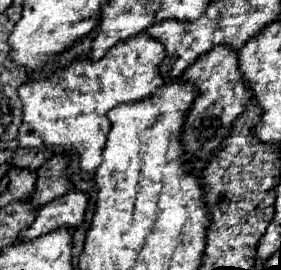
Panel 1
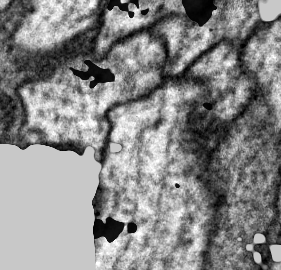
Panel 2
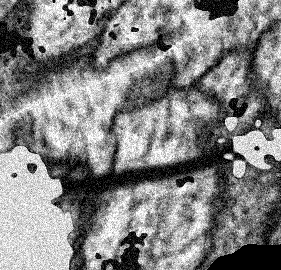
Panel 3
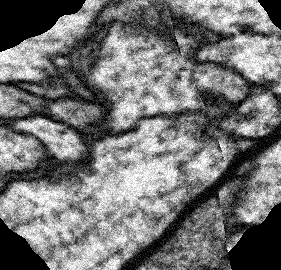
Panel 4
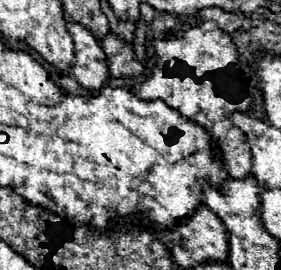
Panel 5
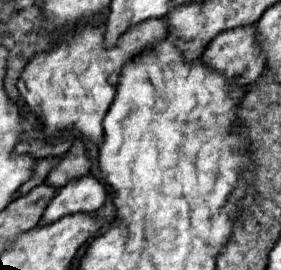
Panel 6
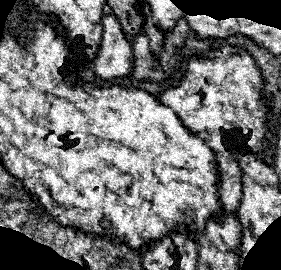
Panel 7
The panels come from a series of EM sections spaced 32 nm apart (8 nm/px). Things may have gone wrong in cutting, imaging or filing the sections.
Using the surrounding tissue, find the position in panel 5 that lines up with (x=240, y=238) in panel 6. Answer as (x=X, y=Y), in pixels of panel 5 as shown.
(x=22, y=215)

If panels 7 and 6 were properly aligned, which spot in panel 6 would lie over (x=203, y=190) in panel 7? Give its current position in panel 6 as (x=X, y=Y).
(x=162, y=55)

